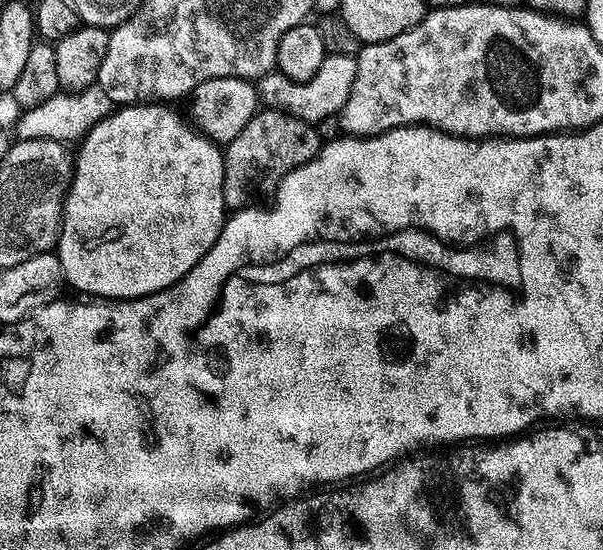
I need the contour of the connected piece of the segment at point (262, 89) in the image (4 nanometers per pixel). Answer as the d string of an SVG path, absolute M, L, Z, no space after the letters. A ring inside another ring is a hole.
M326 55L323 66L319 66L319 74L307 82L295 82L279 71L271 71L256 81L255 87L260 103L265 108L273 108L276 112L286 112L314 126L328 116L336 117L341 107L347 102L347 94L351 94L351 82L355 82L357 69L356 56Z

